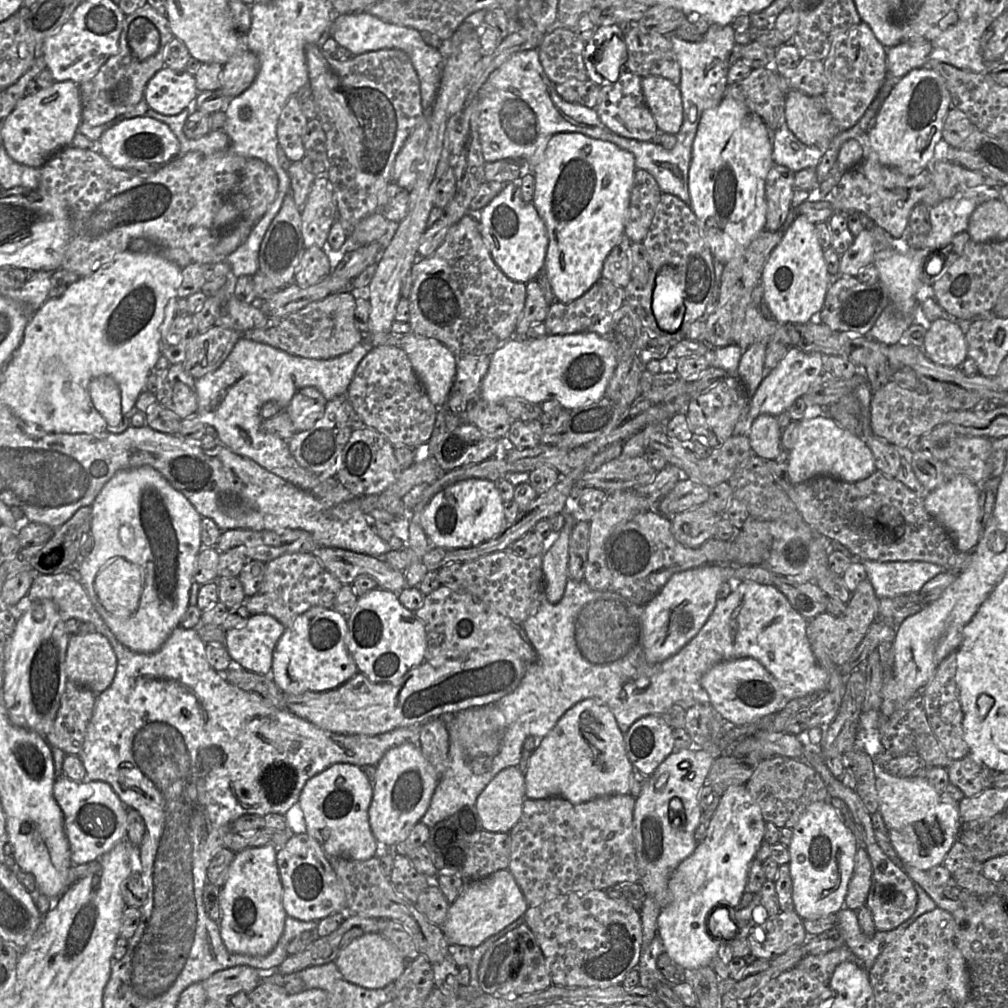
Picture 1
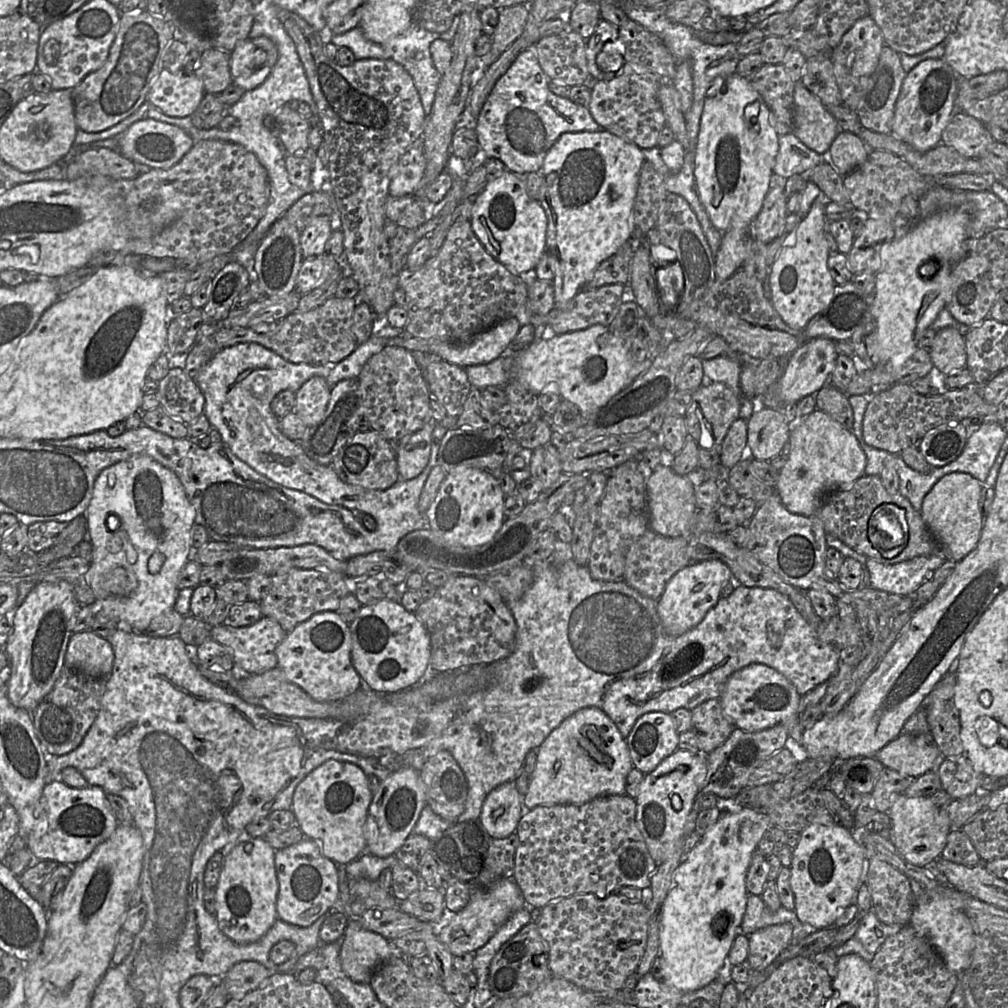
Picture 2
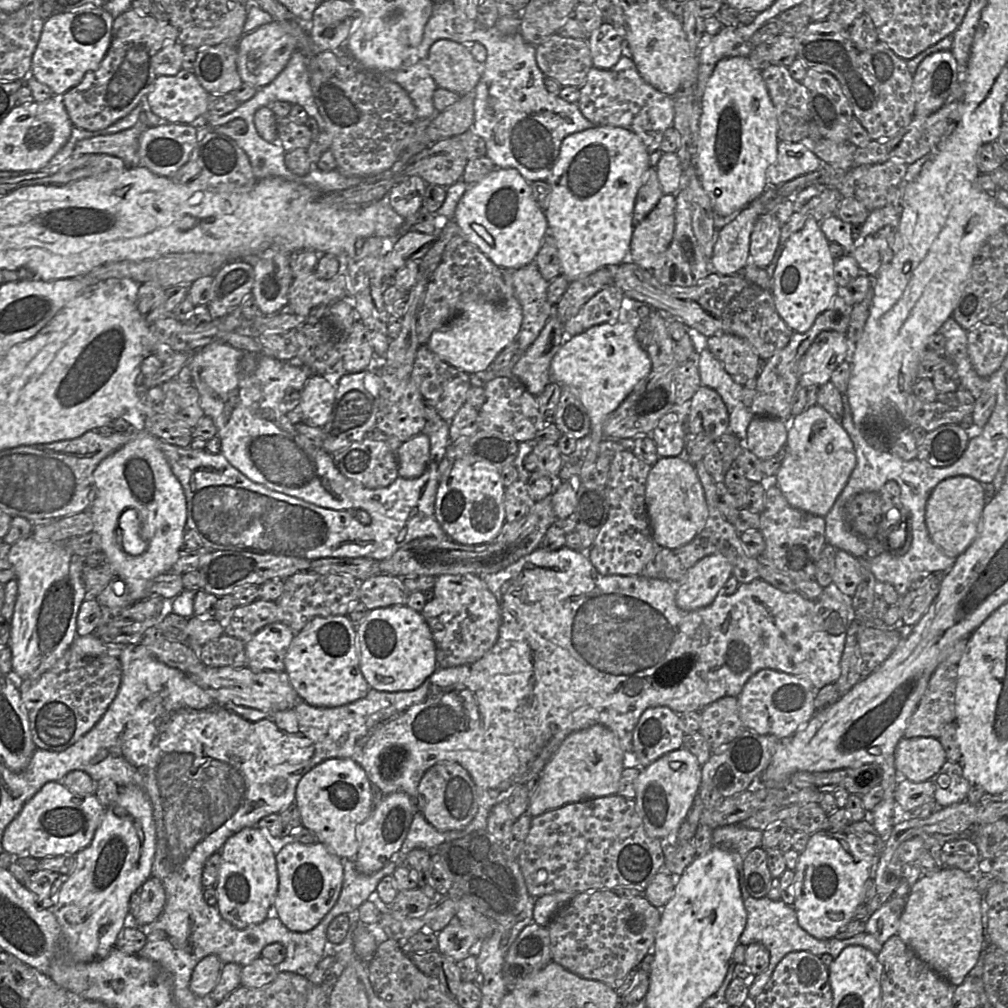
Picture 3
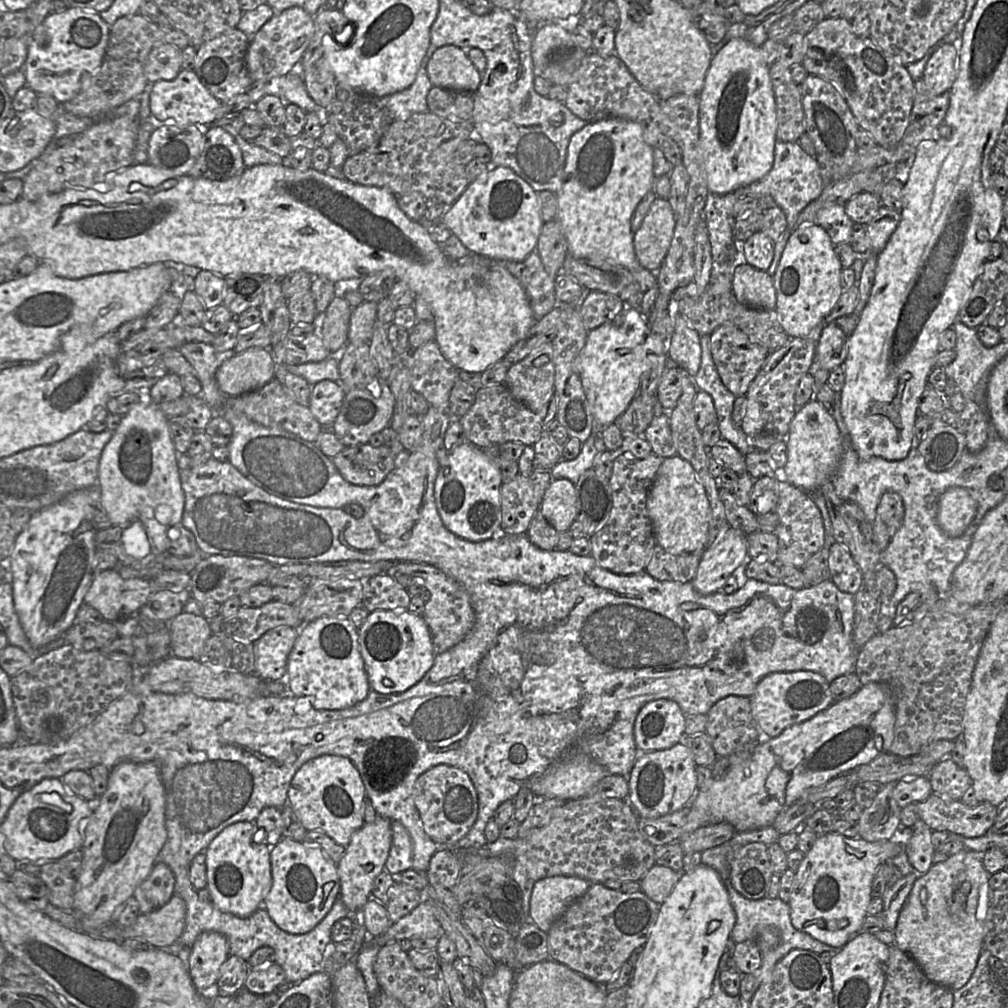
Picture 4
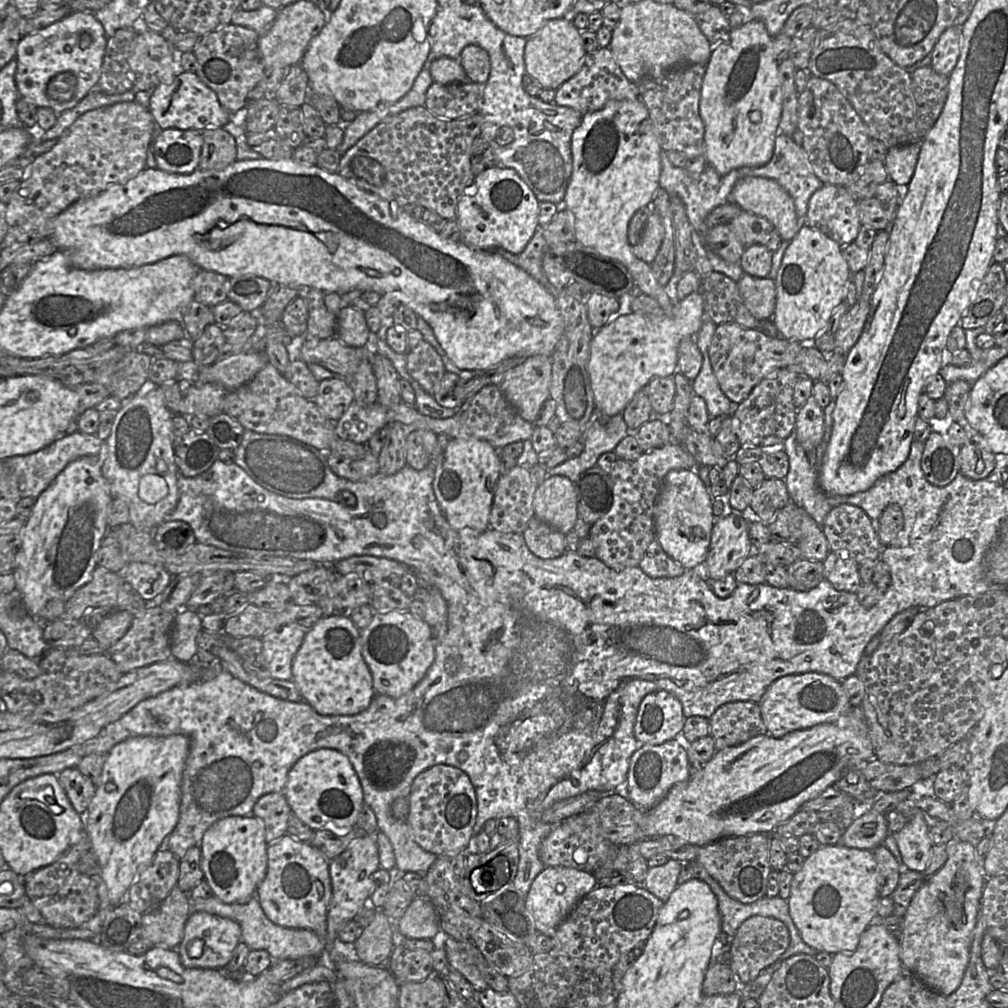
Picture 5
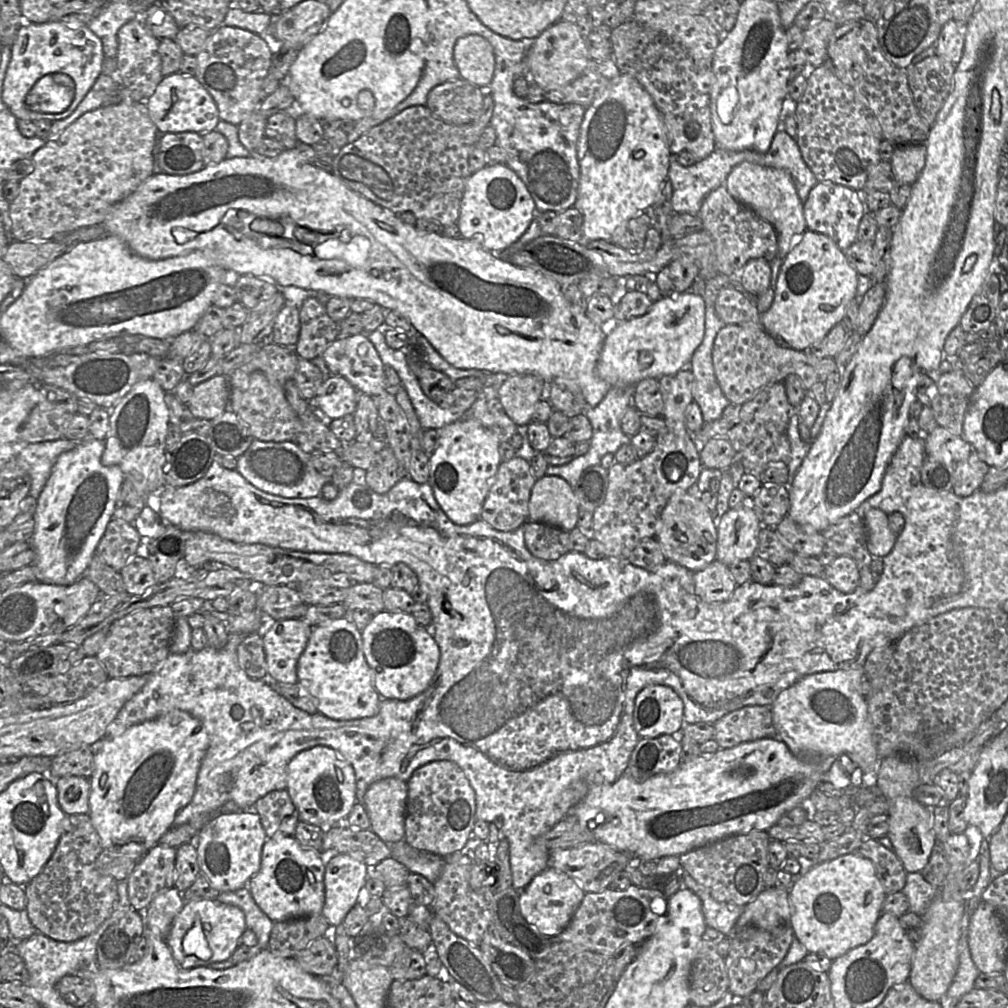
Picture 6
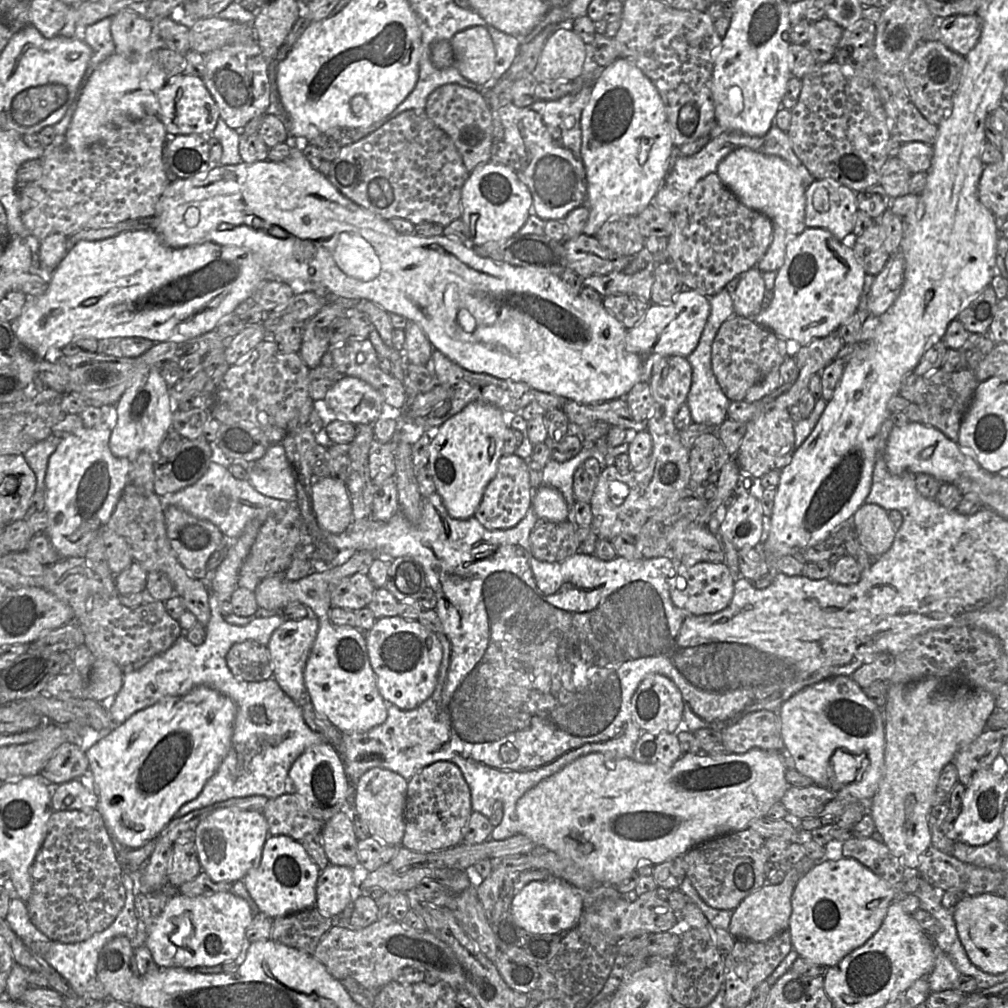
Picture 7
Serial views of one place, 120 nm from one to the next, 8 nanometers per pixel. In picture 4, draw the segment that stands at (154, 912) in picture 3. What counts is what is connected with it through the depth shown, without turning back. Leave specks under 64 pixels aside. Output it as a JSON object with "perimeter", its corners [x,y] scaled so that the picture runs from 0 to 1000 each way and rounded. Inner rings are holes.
{"perimeter":[[[156,854],[148,869],[134,882],[132,889],[138,896],[140,907],[151,905],[165,897],[174,887],[174,869],[163,855]]]}

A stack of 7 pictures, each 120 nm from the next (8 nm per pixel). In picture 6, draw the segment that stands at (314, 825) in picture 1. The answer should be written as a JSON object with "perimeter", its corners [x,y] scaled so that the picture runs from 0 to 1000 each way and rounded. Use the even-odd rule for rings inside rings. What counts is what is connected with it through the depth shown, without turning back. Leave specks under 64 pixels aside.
{"perimeter":[[[313,740],[297,746],[286,758],[285,781],[298,814],[317,820],[320,825],[343,816],[353,797],[353,775],[349,760],[324,740]]]}

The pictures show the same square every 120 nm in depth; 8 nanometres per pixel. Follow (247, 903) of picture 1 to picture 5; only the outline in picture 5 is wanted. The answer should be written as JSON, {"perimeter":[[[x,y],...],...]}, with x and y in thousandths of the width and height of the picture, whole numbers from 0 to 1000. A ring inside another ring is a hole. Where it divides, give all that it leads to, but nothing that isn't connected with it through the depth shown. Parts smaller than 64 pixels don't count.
{"perimeter":[[[251,808],[245,810],[227,810],[213,815],[204,823],[199,834],[199,862],[202,873],[212,885],[213,890],[222,896],[242,897],[253,889],[254,883],[265,866],[265,840],[263,820],[260,813]]]}

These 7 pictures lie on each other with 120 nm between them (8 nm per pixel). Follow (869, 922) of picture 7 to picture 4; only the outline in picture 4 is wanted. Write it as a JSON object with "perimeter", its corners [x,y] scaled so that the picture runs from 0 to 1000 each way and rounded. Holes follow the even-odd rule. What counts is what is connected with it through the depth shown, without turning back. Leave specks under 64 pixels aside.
{"perimeter":[[[825,824],[812,828],[789,867],[783,895],[786,918],[813,935],[836,940],[851,929],[849,925],[861,908],[865,876],[872,858],[895,844],[894,830],[862,835]]]}

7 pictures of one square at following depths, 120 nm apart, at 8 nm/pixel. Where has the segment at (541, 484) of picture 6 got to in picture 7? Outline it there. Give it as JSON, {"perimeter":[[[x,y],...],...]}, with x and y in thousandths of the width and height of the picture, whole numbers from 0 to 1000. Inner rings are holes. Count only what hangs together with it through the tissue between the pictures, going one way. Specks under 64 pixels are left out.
{"perimeter":[[[536,482],[530,485],[528,505],[536,517],[563,517],[564,504],[559,491],[551,484]]]}

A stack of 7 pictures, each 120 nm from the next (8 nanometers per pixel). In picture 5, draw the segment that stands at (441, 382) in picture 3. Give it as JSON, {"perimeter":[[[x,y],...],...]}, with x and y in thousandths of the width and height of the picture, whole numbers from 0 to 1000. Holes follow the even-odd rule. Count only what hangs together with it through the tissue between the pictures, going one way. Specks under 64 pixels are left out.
{"perimeter":[[[421,337],[406,347],[403,353],[405,370],[420,387],[429,392],[442,370],[438,353]]]}

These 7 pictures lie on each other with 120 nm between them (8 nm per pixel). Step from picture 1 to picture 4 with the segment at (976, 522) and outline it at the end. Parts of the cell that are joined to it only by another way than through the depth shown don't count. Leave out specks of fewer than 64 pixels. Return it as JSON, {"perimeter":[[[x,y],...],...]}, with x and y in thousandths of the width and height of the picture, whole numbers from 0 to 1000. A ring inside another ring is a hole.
{"perimeter":[[[943,483],[932,494],[930,519],[941,533],[954,532],[964,521],[969,499],[959,485]]]}

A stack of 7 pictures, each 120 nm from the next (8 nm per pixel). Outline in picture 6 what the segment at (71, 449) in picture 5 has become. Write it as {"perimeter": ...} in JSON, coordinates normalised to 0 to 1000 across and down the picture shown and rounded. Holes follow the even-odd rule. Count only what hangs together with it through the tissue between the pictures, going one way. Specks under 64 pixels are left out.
{"perimeter":[[[60,435],[32,440],[23,440],[19,446],[20,461],[30,473],[29,491],[38,494],[44,485],[57,453],[72,445],[77,438]]]}

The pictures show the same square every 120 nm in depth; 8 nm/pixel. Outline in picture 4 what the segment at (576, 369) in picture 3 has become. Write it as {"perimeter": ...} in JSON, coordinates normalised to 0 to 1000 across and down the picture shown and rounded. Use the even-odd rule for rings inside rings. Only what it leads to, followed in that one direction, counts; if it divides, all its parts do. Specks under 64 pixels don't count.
{"perimeter":[[[625,307],[619,312],[616,322],[611,323],[606,318],[585,327],[581,340],[573,355],[573,371],[583,399],[587,407],[587,430],[591,432],[603,422],[608,421],[623,405],[630,394],[635,376],[642,367],[644,350],[663,353],[663,338],[649,330],[639,315],[631,307]]]}

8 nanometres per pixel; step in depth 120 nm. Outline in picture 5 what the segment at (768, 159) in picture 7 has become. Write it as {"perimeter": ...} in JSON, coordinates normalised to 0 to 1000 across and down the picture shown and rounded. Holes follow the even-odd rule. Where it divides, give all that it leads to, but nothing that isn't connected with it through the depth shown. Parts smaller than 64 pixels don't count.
{"perimeter":[[[737,176],[728,184],[725,198],[736,208],[763,218],[776,238],[785,239],[795,226],[786,195],[768,179]]]}

